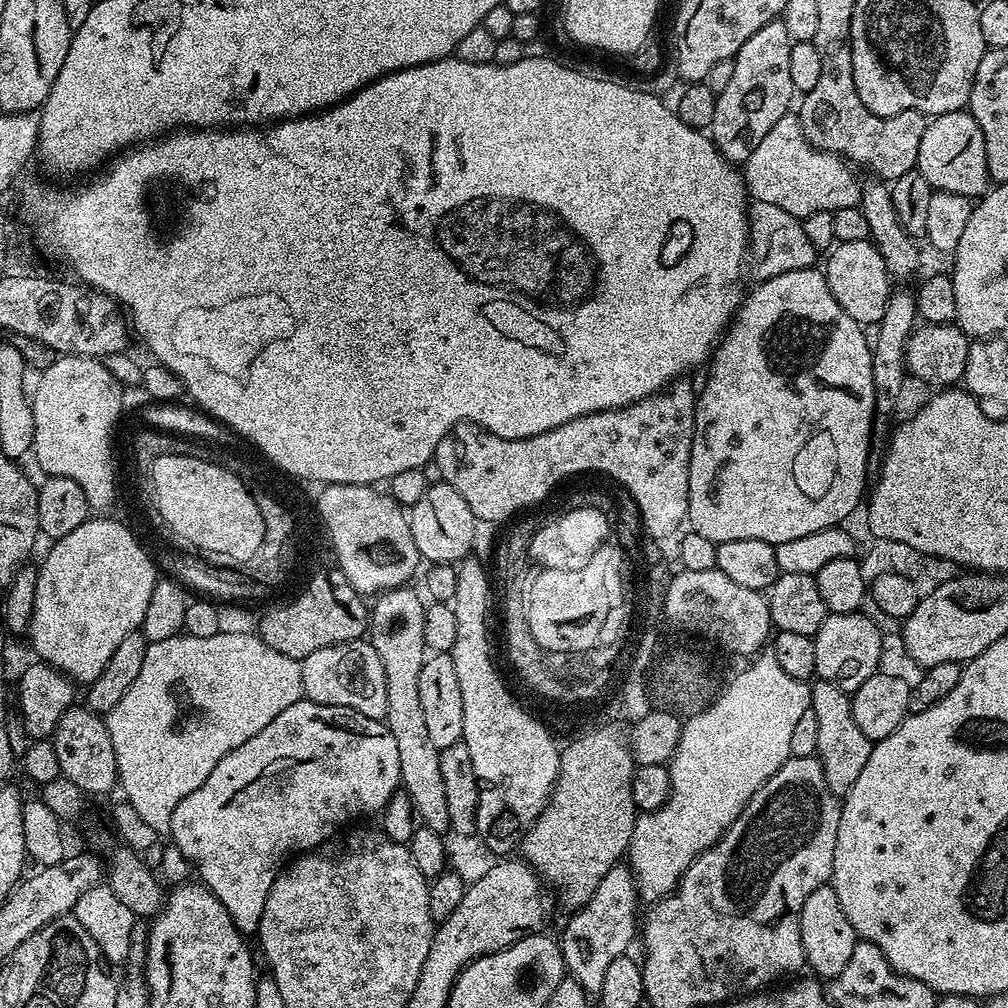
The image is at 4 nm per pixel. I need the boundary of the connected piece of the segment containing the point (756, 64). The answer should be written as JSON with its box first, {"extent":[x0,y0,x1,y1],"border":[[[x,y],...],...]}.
{"extent":[710,18,794,166],"border":[[[777,18],[762,26],[758,34],[746,38],[746,42],[736,52],[732,60],[734,74],[730,77],[726,90],[722,90],[716,97],[714,122],[710,129],[712,143],[723,154],[729,165],[743,166],[750,158],[750,154],[754,154],[758,142],[762,142],[762,138],[766,138],[766,133],[774,127],[774,122],[778,122],[778,118],[789,115],[791,108],[788,107],[792,104],[792,96],[794,97],[794,89],[790,82],[790,50],[793,43],[786,34],[783,19]]]}

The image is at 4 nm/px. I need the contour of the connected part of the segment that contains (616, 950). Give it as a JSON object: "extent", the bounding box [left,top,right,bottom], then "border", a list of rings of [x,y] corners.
{"extent":[559,862,638,994],"border":[[[617,862],[608,871],[606,878],[598,886],[588,903],[575,913],[576,916],[564,928],[564,937],[559,937],[560,950],[564,954],[564,967],[570,973],[571,979],[577,980],[585,992],[598,994],[602,990],[602,978],[606,975],[606,969],[614,958],[625,955],[632,944],[632,938],[638,934],[638,920],[636,924],[636,904],[638,905],[638,893],[636,890],[636,877],[632,875],[631,867],[627,863]]]}

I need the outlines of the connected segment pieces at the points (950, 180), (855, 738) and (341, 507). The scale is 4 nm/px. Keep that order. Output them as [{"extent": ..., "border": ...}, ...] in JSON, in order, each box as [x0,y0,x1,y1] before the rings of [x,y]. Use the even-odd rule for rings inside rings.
[{"extent":[915,111,990,198],"border":[[[971,111],[947,112],[928,120],[922,134],[922,146],[918,146],[915,171],[920,172],[929,186],[938,192],[979,198],[988,191],[990,177],[986,166],[986,142]]]},{"extent":[811,683,873,798],"border":[[[817,683],[812,688],[811,711],[818,718],[818,746],[816,751],[820,765],[824,768],[826,786],[838,798],[848,795],[854,786],[854,778],[862,774],[862,766],[866,766],[866,758],[870,758],[873,741],[858,730],[858,722],[852,717],[852,702],[849,693],[837,684]],[[818,685],[818,686],[817,686]]]},{"extent":[320,488,422,594],"border":[[[329,488],[321,496],[320,510],[332,528],[344,570],[363,594],[403,588],[411,581],[408,579],[422,564],[422,557],[414,546],[405,509],[391,495],[376,488],[371,492],[363,488]]]}]

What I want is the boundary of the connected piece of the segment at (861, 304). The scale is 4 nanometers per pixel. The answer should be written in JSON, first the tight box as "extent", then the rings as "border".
{"extent":[822,239,894,325],"border":[[[871,239],[836,244],[827,256],[828,265],[823,265],[822,271],[830,286],[830,294],[834,294],[838,306],[842,306],[842,310],[846,310],[846,314],[850,314],[850,318],[854,318],[854,322],[860,325],[880,322],[882,314],[886,314],[888,297],[894,288],[888,285],[888,267],[876,245]]]}

